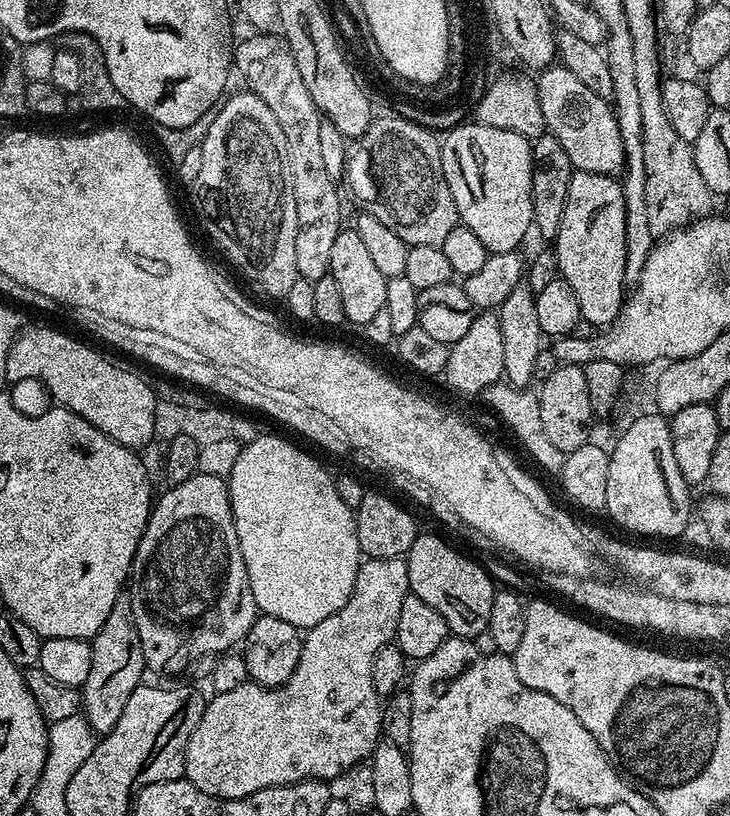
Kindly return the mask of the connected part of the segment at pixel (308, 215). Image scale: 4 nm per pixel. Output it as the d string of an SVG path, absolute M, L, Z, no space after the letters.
M251 34L234 48L234 68L244 75L247 91L253 92L270 111L274 119L282 126L286 134L286 154L290 162L290 182L294 186L294 210L298 210L298 234L294 234L294 266L299 279L315 282L328 275L330 250L334 247L334 238L338 238L342 227L340 221L340 192L337 181L326 172L321 157L321 141L318 135L322 121L310 90L306 90L306 81L290 54L290 46L283 35Z

